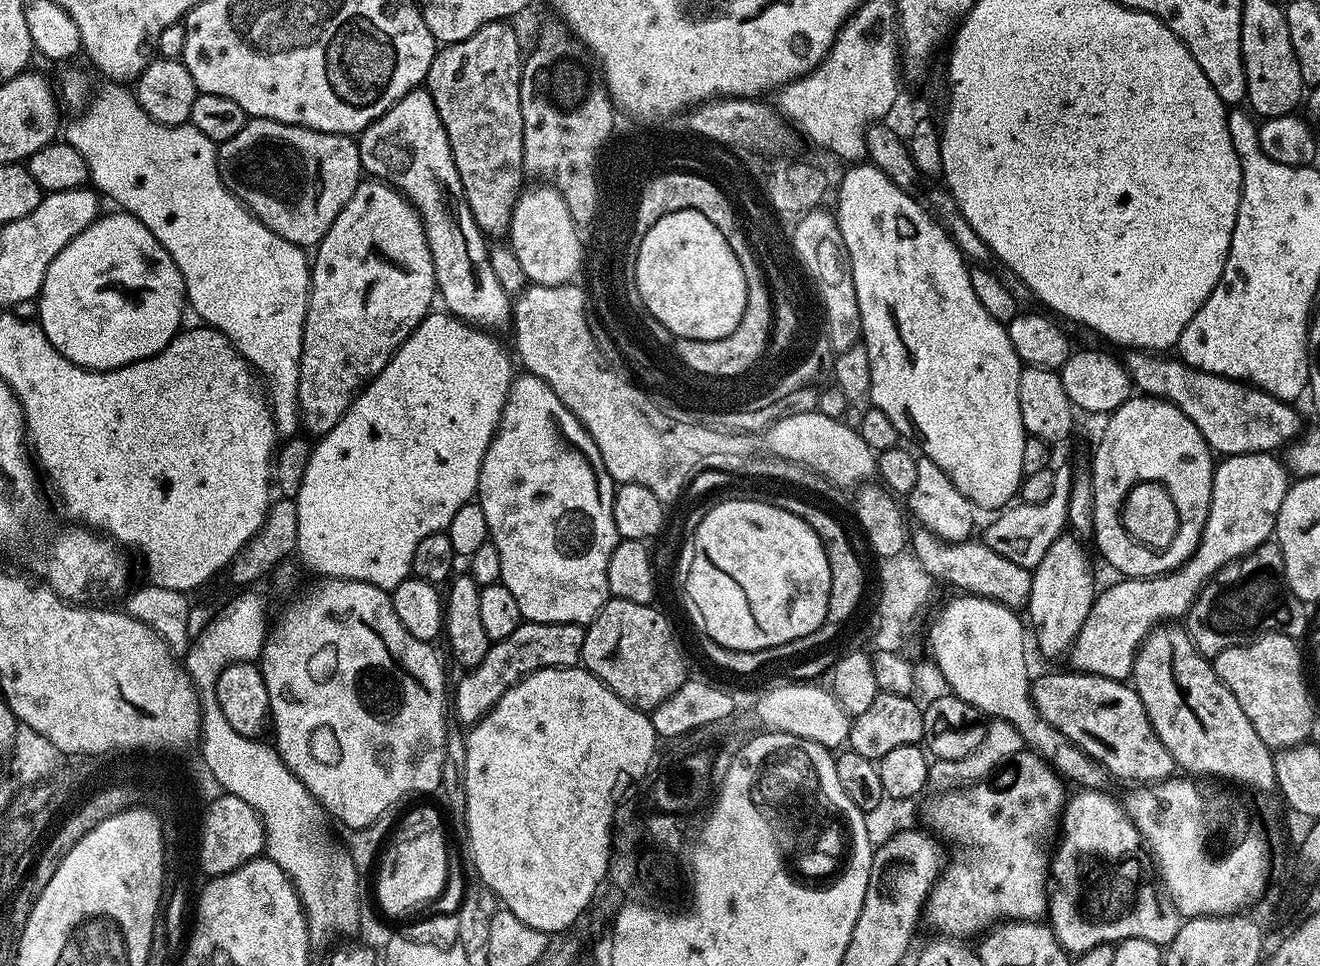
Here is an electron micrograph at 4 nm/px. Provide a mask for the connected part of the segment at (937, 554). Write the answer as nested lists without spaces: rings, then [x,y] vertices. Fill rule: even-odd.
[[[920,526],[917,529],[917,532],[913,531],[910,536],[910,551],[918,562],[922,562],[933,581],[945,580],[946,583],[958,587],[958,590],[991,596],[1013,610],[1027,609],[1032,589],[1032,574],[1029,569],[1010,562],[1010,558],[999,556],[979,539],[976,541],[975,538],[967,538],[959,542],[945,542],[928,527]]]

